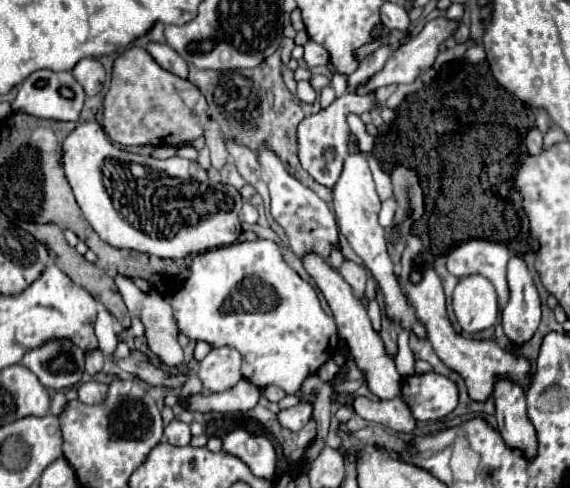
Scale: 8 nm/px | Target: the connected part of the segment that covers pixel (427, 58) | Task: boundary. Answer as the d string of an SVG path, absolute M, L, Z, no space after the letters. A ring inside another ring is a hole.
M437 17L437 19L429 21L425 25L425 29L417 37L411 37L407 43L399 45L397 51L393 51L393 55L387 59L385 67L379 73L375 73L371 79L367 79L363 85L359 85L355 89L355 93L357 95L369 95L369 93L375 93L379 87L385 87L385 85L393 85L393 83L395 85L399 85L399 83L413 83L423 71L427 71L429 67L433 67L435 57L439 53L439 45L445 43L445 39L453 33L455 27L457 27L457 23L455 21L447 21L445 17Z

